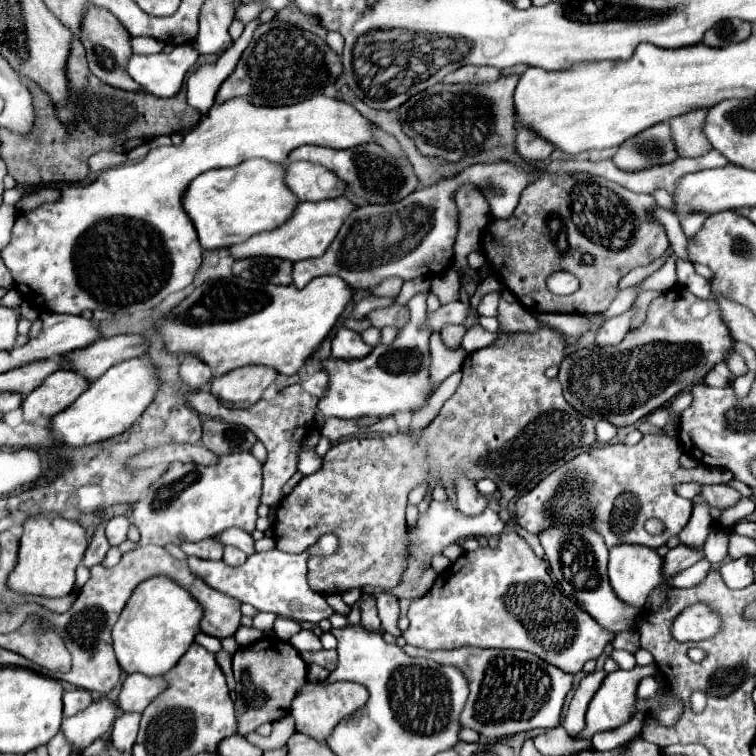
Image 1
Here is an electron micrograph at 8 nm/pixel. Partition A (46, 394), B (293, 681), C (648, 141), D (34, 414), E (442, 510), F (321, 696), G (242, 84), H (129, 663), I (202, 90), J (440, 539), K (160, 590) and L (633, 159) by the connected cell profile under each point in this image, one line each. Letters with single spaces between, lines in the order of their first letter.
A D
B
C L
E J
F
G
H K
I

